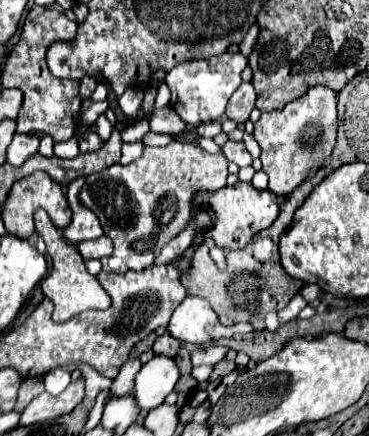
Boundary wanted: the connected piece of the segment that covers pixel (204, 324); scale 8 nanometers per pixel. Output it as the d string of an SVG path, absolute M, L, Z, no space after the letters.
M187 296L175 308L167 330L177 340L195 346L203 346L211 340L229 338L234 334L251 335L255 331L249 322L241 322L232 327L223 326L209 302L197 296Z

